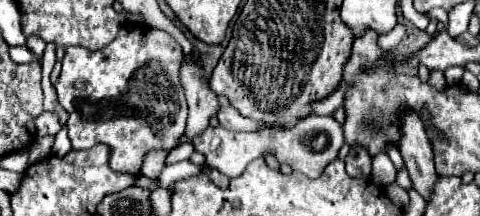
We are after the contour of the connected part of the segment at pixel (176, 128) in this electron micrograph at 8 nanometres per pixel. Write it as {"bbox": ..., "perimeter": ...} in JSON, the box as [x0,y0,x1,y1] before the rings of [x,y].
{"bbox":[56,24,188,176],"perimeter":[[[124,24],[118,30],[118,36],[102,50],[82,50],[72,46],[66,50],[62,60],[62,72],[56,82],[58,102],[70,114],[68,118],[68,138],[72,150],[86,150],[96,144],[106,144],[110,148],[108,166],[120,174],[138,176],[142,160],[150,150],[174,150],[180,146],[180,138],[186,130],[188,106],[184,98],[184,88],[180,84],[180,66],[182,66],[182,48],[166,32],[150,28],[146,24]]]}

